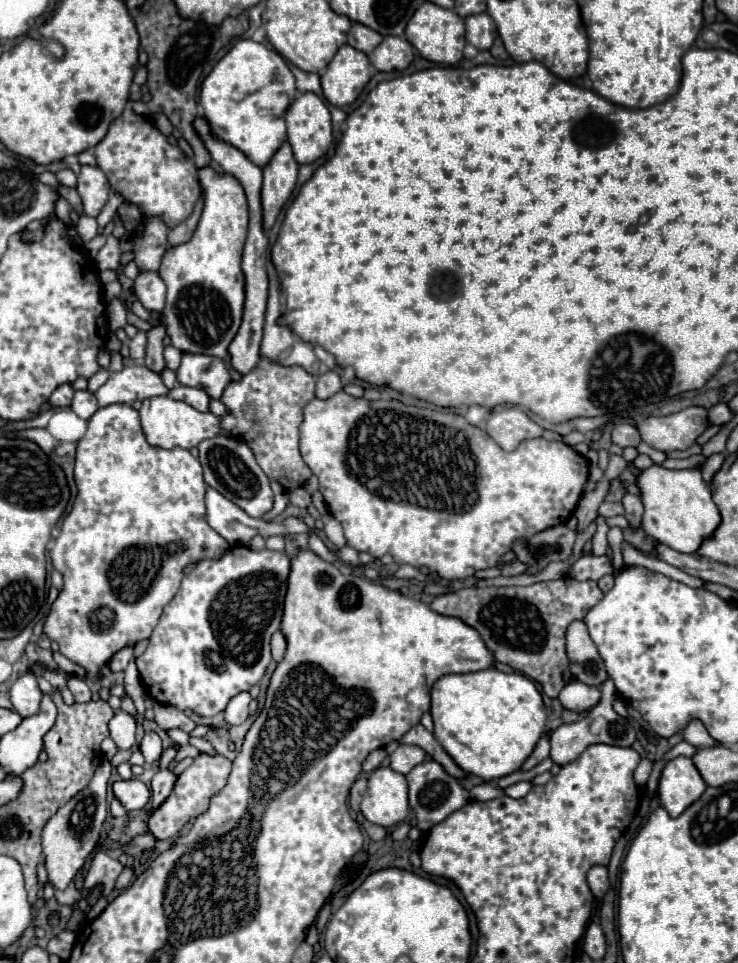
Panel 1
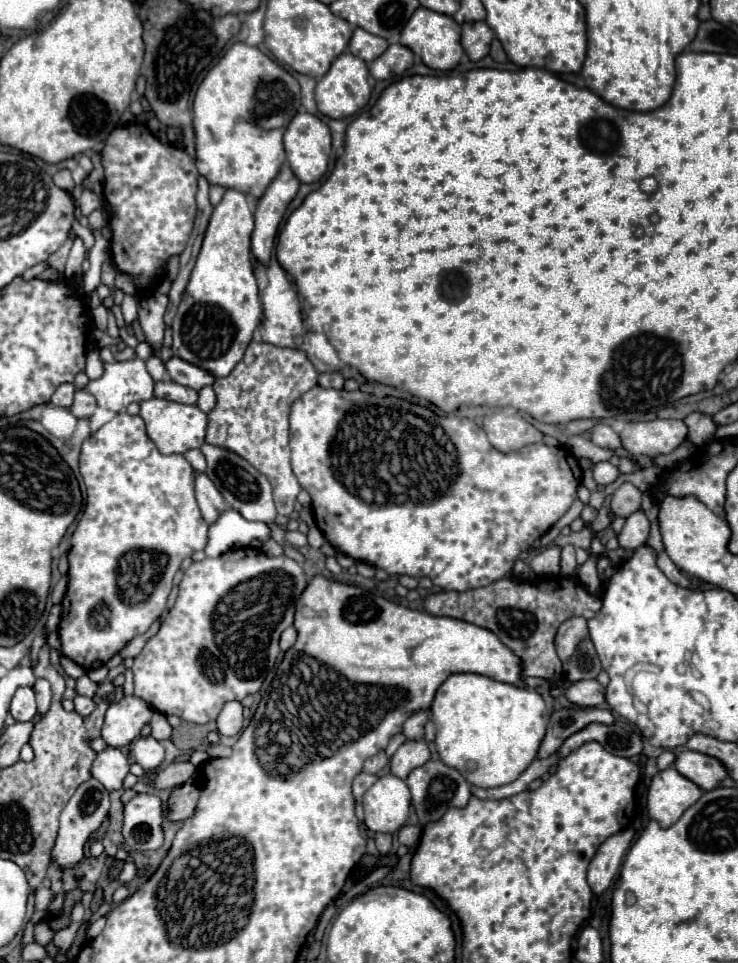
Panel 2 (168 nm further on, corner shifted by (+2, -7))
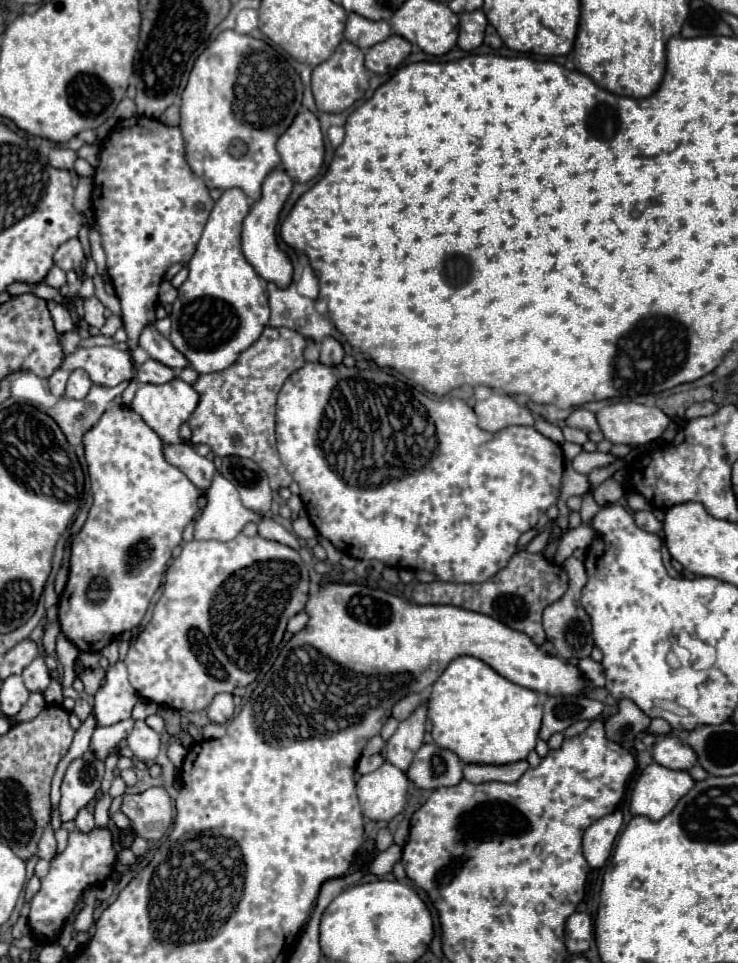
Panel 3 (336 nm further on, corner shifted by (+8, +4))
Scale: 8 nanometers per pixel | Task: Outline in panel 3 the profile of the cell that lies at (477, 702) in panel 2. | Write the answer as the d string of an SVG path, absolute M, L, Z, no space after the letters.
M460 656L452 660L448 668L442 672L442 676L434 682L430 692L428 718L434 724L432 738L438 746L456 752L464 764L510 764L526 760L526 756L536 746L542 717L539 694L506 680L504 676L500 676L496 670L492 670L488 664L484 664L474 656Z

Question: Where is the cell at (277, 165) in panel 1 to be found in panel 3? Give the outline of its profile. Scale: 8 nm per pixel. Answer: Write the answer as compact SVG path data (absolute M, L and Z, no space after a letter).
M282 168L272 170L262 184L262 198L252 204L250 214L244 220L244 230L242 230L242 252L244 252L246 260L266 282L272 282L278 288L286 288L292 282L292 274L294 274L292 262L286 256L286 252L282 248L278 248L278 236L276 236L278 216L280 216L284 202L288 200L290 192L292 192L292 184L294 184L292 178Z

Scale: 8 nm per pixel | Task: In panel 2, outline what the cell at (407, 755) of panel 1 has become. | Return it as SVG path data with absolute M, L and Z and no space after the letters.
M406 741L390 759L390 771L392 775L406 779L408 773L420 765L424 765L430 759L430 751L426 741Z

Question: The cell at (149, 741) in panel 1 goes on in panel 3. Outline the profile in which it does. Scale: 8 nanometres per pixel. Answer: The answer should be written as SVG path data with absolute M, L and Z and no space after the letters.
M136 720L134 730L126 738L126 742L128 748L134 752L134 756L144 762L152 762L160 752L160 734L154 732L150 726L146 726L144 720Z

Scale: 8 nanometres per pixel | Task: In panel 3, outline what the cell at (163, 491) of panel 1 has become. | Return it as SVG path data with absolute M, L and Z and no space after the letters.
M114 404L106 410L100 422L84 434L84 450L94 504L86 524L72 542L70 574L60 596L58 620L64 636L80 650L100 652L118 634L128 632L142 622L148 604L160 586L164 566L170 560L172 550L182 542L186 524L198 512L200 492L176 466L166 462L158 434L128 406Z

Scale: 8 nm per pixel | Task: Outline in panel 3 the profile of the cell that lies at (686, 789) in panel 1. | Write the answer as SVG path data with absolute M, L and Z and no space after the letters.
M654 762L646 766L636 780L630 796L630 812L634 816L646 816L658 822L692 786L694 780L688 772L670 770Z

